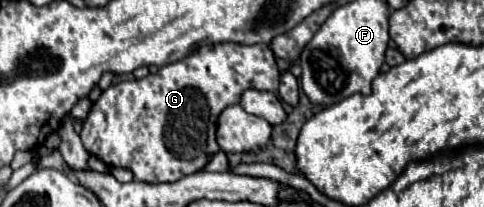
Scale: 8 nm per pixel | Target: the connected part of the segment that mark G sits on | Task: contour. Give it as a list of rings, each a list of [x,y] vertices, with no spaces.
[[[216,44],[204,46],[192,56],[162,66],[156,74],[148,74],[142,80],[124,80],[102,90],[100,98],[92,104],[82,124],[84,148],[104,160],[112,168],[128,168],[134,172],[134,180],[142,182],[174,182],[186,174],[202,170],[202,166],[220,150],[216,144],[216,118],[220,112],[236,104],[240,94],[248,88],[276,92],[280,84],[280,72],[276,68],[274,52],[264,44],[240,46],[240,44]]]

